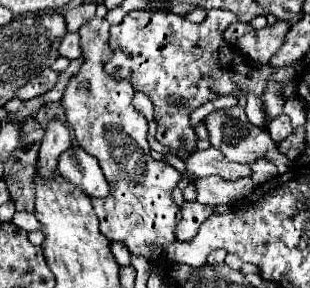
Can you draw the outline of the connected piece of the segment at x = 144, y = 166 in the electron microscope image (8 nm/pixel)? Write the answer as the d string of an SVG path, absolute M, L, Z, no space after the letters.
M95 17L79 29L85 65L77 75L71 77L65 93L63 107L67 123L71 125L79 145L95 155L111 191L105 199L91 199L93 209L101 223L101 233L109 241L121 241L127 245L131 255L151 259L151 245L171 245L177 241L175 227L181 219L181 207L173 199L173 189L181 173L165 161L151 157L147 143L147 121L133 107L133 93L129 81L117 81L103 71L103 63L109 61L109 23Z

